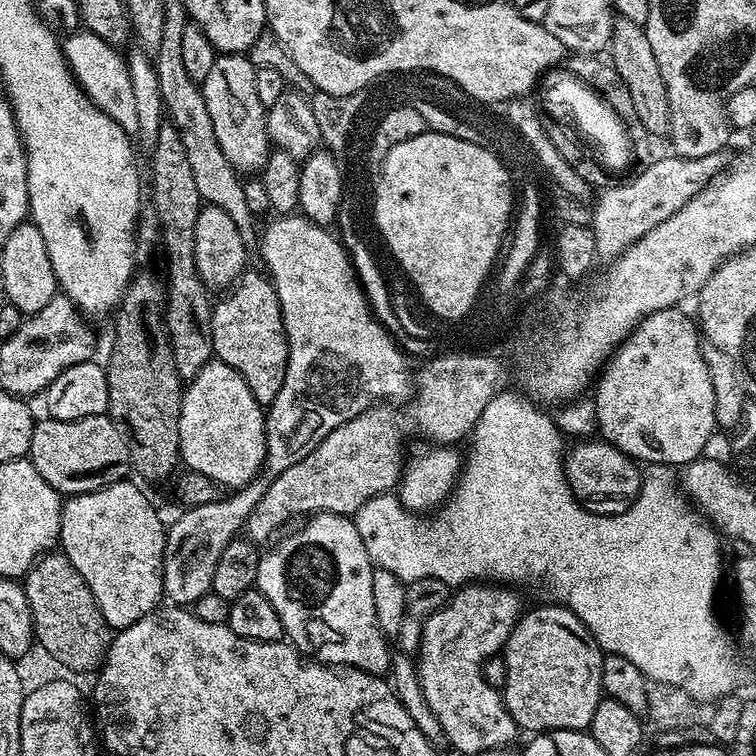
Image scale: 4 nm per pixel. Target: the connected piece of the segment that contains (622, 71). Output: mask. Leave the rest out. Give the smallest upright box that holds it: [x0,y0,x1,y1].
[608,17,670,138]

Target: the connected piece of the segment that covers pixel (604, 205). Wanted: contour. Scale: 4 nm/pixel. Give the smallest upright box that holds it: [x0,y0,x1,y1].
[591,152,726,262]

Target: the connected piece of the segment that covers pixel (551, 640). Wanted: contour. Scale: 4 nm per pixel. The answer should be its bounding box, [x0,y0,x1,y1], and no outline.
[502,602,606,734]

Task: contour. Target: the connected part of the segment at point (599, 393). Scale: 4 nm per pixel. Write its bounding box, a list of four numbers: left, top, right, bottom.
[594,307,717,466]

